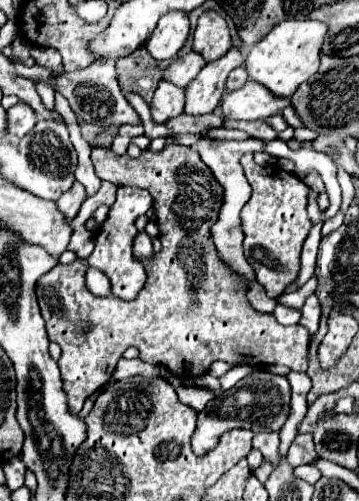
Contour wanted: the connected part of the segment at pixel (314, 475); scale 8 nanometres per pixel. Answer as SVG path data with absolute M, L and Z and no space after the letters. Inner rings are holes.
M312 464L296 466L296 468L294 468L294 474L296 474L298 478L306 480L308 484L316 484L316 482L318 482L318 478L320 478L320 472L318 472L318 468L316 468L316 466L312 466Z

